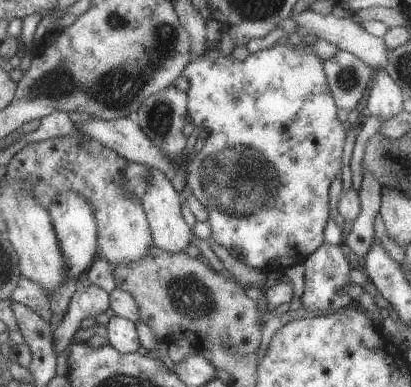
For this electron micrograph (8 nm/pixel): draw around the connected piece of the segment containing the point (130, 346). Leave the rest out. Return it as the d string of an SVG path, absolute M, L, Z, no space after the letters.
M114 315L106 325L108 339L111 346L114 346L120 353L136 353L143 347L139 338L139 331L133 320Z

